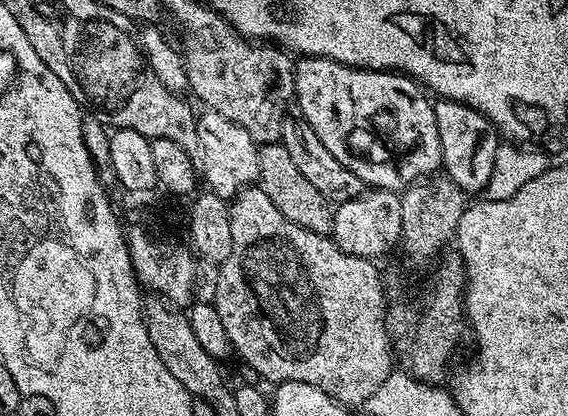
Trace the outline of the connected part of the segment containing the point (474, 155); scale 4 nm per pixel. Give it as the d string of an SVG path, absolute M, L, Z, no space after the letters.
M438 98L433 103L433 112L439 131L443 175L466 193L484 192L491 181L491 169L495 169L495 153L499 146L497 128L480 111L454 99Z

